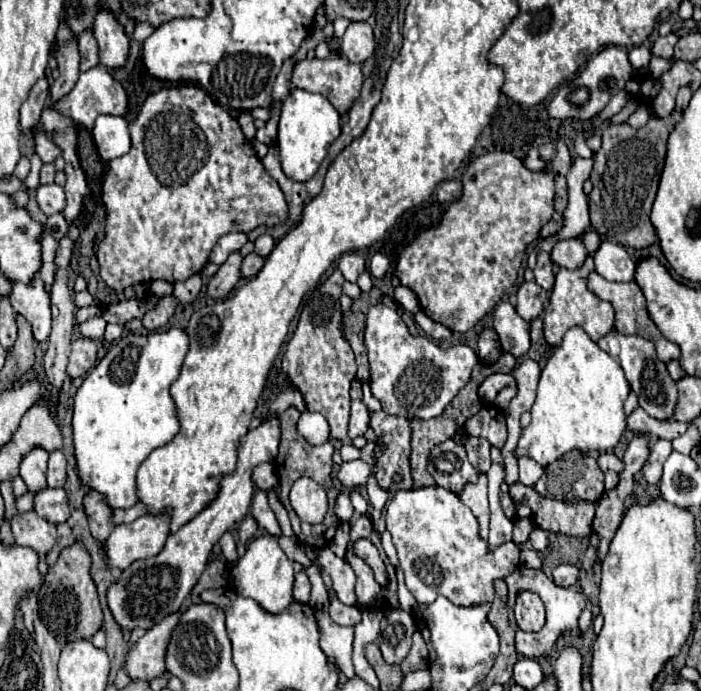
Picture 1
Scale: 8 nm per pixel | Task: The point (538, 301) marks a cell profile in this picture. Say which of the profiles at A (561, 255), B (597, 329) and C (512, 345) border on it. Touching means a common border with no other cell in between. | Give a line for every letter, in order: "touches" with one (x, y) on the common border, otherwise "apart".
A: apart
B: touches (546, 304)
C: touches (519, 314)

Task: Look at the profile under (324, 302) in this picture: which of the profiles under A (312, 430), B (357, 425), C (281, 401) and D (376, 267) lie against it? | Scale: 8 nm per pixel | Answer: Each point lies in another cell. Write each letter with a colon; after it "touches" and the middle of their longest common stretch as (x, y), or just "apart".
A: touches (325, 420)
B: touches (350, 408)
C: touches (303, 398)
D: apart

